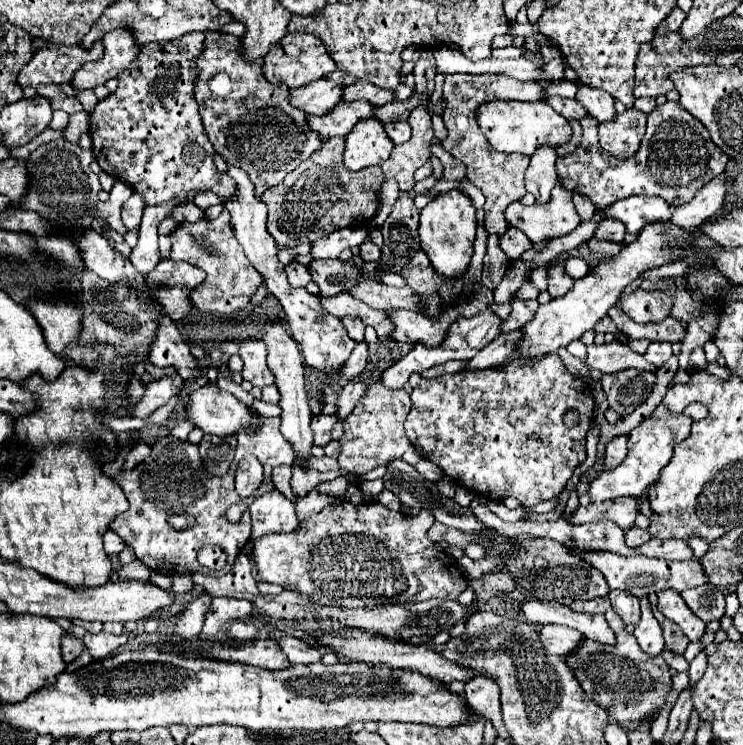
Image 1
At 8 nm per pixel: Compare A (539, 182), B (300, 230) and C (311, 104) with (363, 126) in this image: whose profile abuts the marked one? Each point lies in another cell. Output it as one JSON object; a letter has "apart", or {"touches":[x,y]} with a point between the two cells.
{"A":"apart","B":{"touches":[345,166]},"C":"apart"}

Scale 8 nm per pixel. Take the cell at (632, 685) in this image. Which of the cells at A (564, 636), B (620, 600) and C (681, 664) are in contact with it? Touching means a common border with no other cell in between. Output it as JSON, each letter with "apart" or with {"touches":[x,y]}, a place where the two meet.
{"A":{"touches":[577,649]},"B":{"touches":[615,611]},"C":{"touches":[665,661]}}

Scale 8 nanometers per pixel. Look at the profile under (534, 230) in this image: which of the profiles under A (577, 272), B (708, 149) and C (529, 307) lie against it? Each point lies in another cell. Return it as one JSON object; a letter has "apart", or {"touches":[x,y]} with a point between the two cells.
{"A":"apart","B":{"touches":[565,187]},"C":"apart"}

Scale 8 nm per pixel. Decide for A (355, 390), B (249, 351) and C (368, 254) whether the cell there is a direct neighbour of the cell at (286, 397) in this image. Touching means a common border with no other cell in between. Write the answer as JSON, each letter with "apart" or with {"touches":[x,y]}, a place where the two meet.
{"A":"apart","B":{"touches":[266,361]},"C":"apart"}

